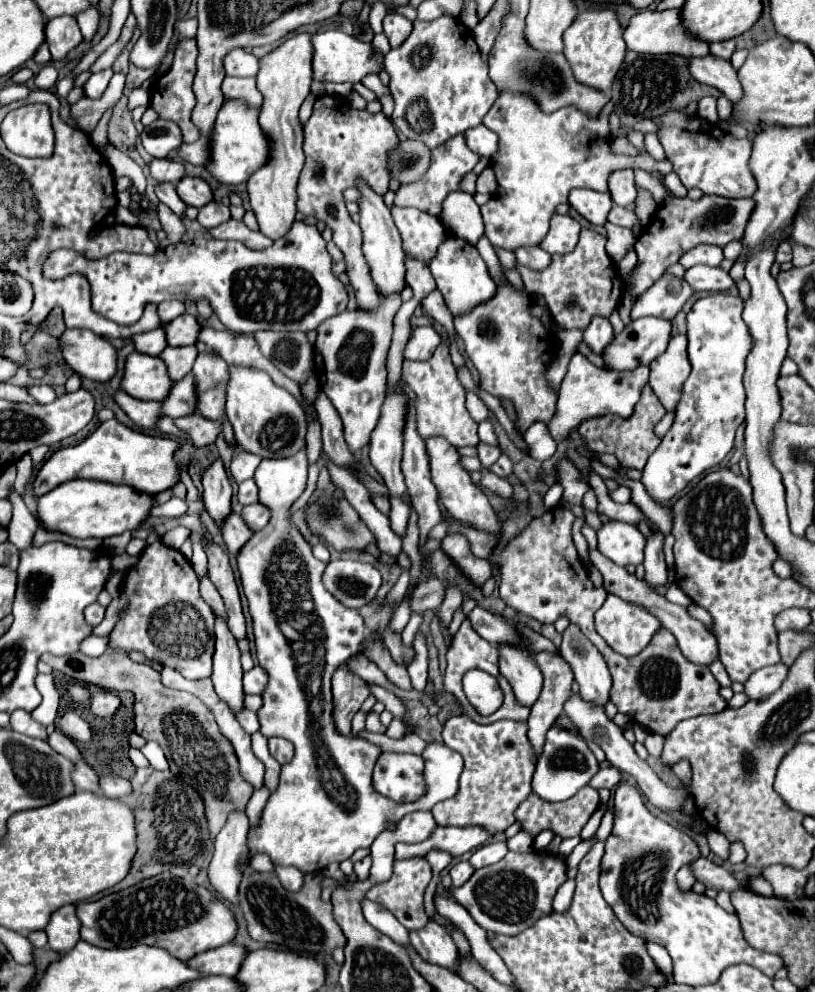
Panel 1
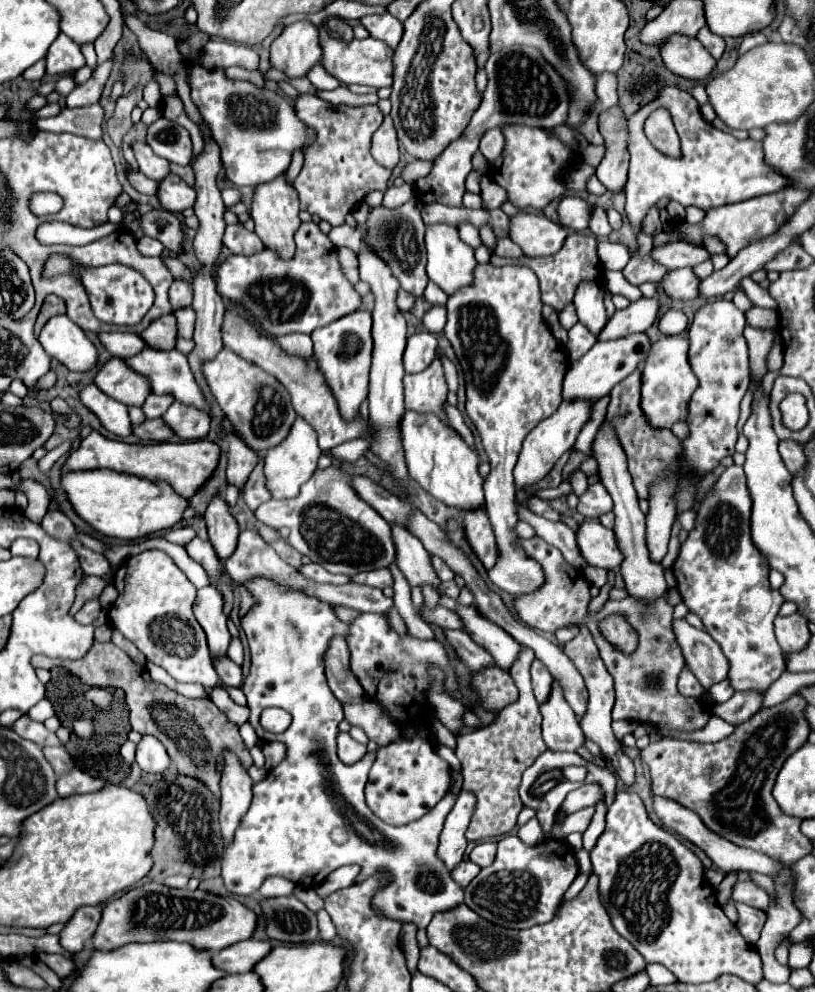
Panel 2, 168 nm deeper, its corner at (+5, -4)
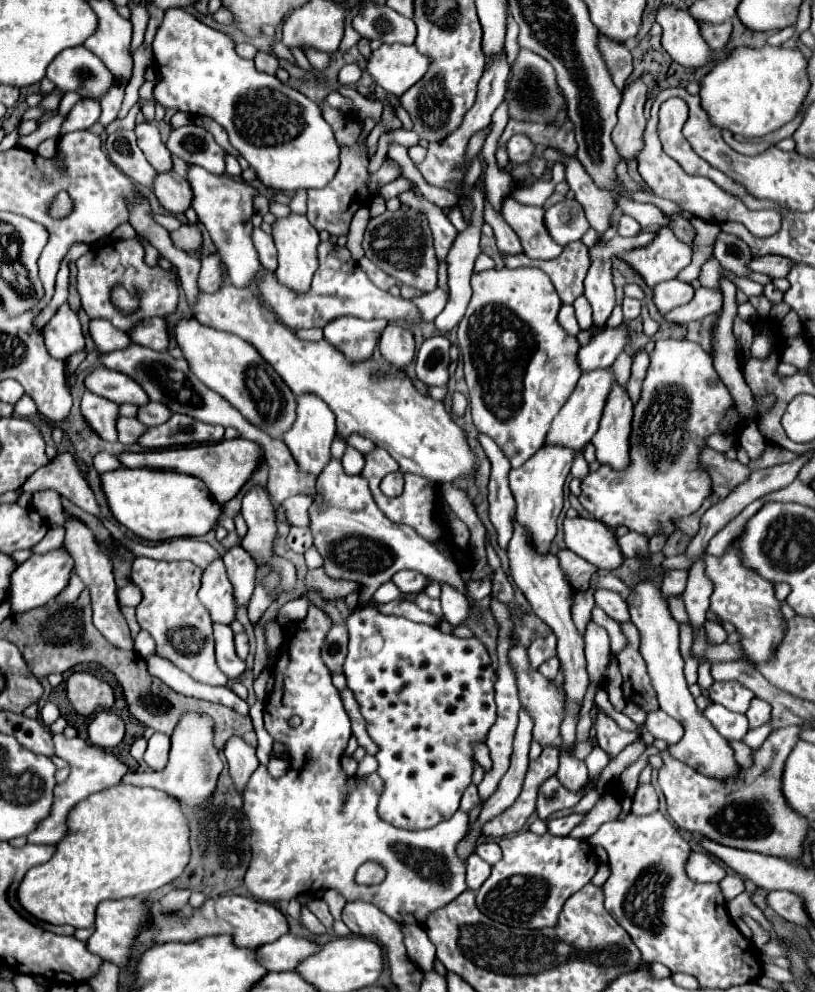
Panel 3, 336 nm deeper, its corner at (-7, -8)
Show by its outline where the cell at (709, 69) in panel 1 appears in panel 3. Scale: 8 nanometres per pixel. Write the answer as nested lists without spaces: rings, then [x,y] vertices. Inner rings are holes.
[[[661,7],[657,11],[657,23],[663,27],[663,49],[683,67],[699,69],[711,61],[711,47],[703,41],[699,25],[687,11],[675,7]]]

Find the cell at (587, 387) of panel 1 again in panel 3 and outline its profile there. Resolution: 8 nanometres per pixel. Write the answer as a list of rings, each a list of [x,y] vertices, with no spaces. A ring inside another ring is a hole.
[[[545,443],[533,457],[529,457],[527,463],[523,463],[519,469],[509,471],[509,483],[511,491],[517,501],[517,521],[527,527],[531,541],[539,553],[549,551],[549,545],[555,537],[555,521],[563,507],[563,485],[565,477],[571,469],[571,463],[575,459],[575,451],[563,445],[549,445]]]

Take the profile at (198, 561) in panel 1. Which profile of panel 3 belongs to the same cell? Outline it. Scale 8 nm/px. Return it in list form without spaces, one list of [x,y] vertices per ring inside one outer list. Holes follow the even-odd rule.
[[[221,559],[213,561],[205,571],[201,579],[199,599],[205,605],[205,609],[211,615],[213,623],[231,625],[237,613],[235,597],[233,597],[233,585],[225,573],[225,565]]]

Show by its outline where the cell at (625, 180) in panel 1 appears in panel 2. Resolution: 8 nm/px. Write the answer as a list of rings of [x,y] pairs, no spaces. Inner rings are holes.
[[[619,105],[599,111],[599,131],[605,139],[605,157],[597,167],[599,181],[609,191],[621,191],[627,183],[629,153],[627,153],[627,119]]]

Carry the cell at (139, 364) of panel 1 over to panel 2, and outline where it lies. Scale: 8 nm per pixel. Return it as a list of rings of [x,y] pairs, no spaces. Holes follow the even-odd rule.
[[[111,357],[95,375],[93,383],[109,397],[123,405],[143,405],[147,395],[151,395],[149,381],[139,373],[131,371],[125,361]]]

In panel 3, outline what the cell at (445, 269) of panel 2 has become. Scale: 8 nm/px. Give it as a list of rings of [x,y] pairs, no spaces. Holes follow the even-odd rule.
[[[401,193],[399,195],[401,203],[407,203],[409,207],[415,207],[415,209],[423,209],[429,217],[429,227],[433,231],[433,237],[435,237],[435,249],[437,249],[437,259],[439,261],[445,261],[447,253],[451,251],[453,247],[453,241],[457,239],[457,229],[451,225],[451,221],[443,215],[443,211],[439,207],[435,207],[433,203],[429,203],[427,199],[419,199],[415,197],[413,193]]]

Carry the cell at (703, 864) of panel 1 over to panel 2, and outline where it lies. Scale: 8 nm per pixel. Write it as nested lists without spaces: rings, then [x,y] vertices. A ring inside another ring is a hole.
[[[739,881],[733,889],[733,901],[741,901],[755,909],[765,911],[769,907],[769,895],[765,889],[757,887],[753,881]]]

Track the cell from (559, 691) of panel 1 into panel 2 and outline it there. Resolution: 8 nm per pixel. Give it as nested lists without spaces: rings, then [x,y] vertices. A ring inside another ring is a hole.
[[[535,659],[533,665],[531,665],[531,677],[533,677],[533,689],[535,689],[535,699],[539,703],[547,701],[549,693],[551,693],[551,683],[553,683],[553,677],[551,673],[547,671],[547,667]]]

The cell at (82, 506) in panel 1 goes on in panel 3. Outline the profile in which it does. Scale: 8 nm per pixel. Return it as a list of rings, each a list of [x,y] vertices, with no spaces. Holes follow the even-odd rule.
[[[115,469],[101,473],[101,489],[113,517],[147,541],[167,541],[175,537],[199,537],[215,527],[221,507],[209,497],[205,485],[189,475],[175,471]]]

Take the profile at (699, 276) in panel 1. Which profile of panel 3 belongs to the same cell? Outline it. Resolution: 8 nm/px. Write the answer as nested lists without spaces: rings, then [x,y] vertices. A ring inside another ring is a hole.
[[[671,279],[671,281],[659,283],[659,285],[655,287],[653,301],[655,301],[657,309],[665,315],[665,313],[669,313],[671,309],[689,303],[689,301],[693,299],[693,295],[695,295],[695,289],[693,289],[689,283],[679,281],[679,279]]]

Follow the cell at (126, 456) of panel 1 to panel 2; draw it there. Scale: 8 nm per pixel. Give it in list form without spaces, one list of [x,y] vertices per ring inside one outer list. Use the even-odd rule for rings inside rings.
[[[89,433],[83,443],[79,445],[77,451],[71,453],[65,469],[67,471],[79,471],[79,469],[113,469],[121,473],[131,473],[137,477],[147,477],[149,481],[167,481],[175,487],[175,491],[191,499],[215,473],[219,465],[219,455],[221,447],[209,439],[199,439],[199,441],[187,441],[187,443],[123,443],[123,441],[113,441],[105,439],[99,433]]]

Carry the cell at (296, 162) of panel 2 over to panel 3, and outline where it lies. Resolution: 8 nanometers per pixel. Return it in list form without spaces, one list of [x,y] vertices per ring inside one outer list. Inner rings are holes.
[[[304,189],[298,190],[290,201],[290,209],[293,213],[307,213],[307,191]]]

